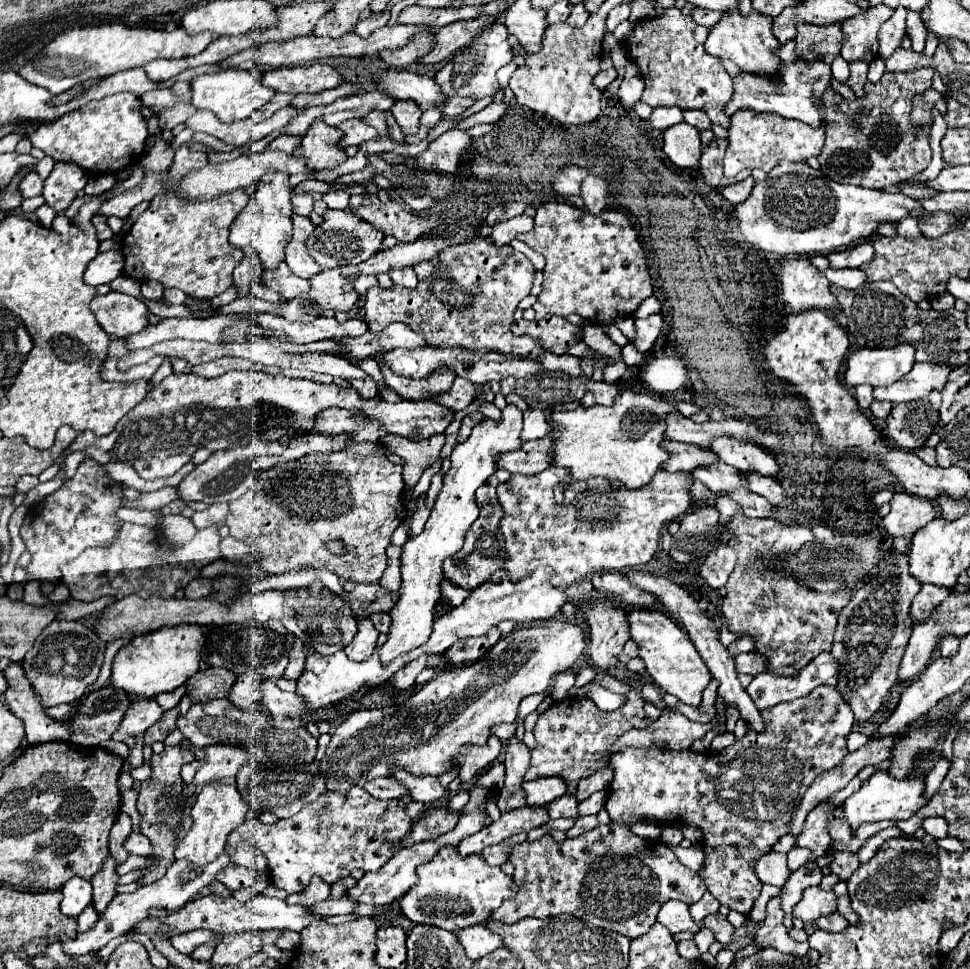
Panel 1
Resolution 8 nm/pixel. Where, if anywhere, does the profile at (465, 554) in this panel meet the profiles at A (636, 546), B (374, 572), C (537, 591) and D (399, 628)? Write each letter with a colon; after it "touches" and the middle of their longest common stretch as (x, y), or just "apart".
A: touches (500, 527)
B: apart
C: touches (478, 586)
D: touches (467, 530)

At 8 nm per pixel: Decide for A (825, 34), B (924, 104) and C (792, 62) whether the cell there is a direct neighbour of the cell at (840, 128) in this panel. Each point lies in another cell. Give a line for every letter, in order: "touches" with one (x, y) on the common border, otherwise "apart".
A: apart
B: touches (911, 110)
C: touches (827, 105)

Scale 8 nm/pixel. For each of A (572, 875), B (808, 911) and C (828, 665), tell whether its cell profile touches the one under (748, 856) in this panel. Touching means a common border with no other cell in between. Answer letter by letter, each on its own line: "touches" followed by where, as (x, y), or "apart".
A: touches (703, 881)
B: apart
C: touches (798, 697)

